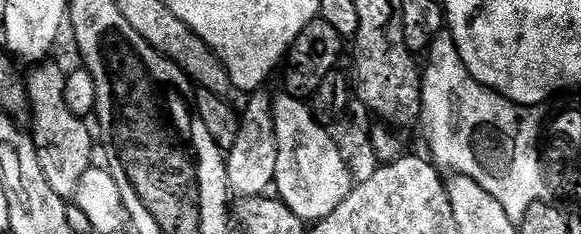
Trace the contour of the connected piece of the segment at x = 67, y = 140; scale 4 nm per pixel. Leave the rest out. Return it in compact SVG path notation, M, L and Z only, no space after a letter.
M44 61L26 75L28 89L28 106L30 108L30 134L36 144L38 161L42 165L42 173L46 173L46 181L50 181L50 189L58 193L65 201L75 197L78 183L88 167L93 166L92 135L81 116L70 113L70 105L66 105L65 68L60 68L53 61Z

